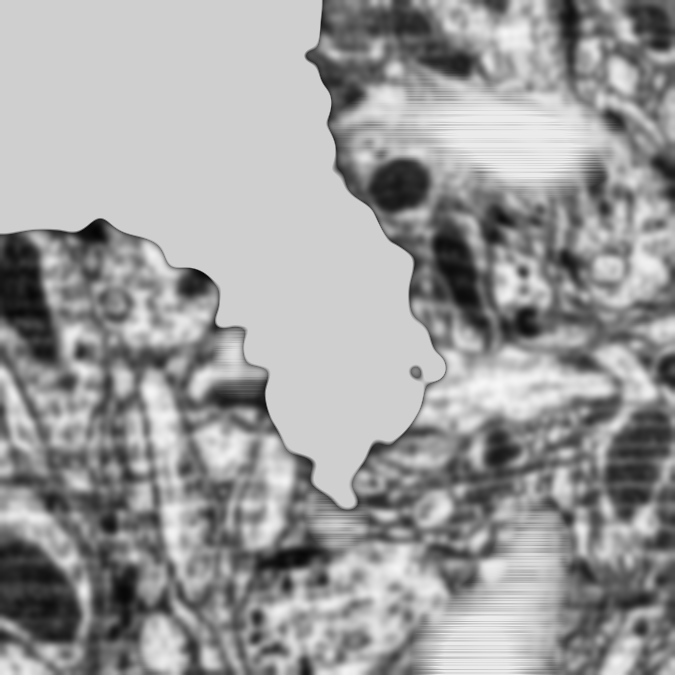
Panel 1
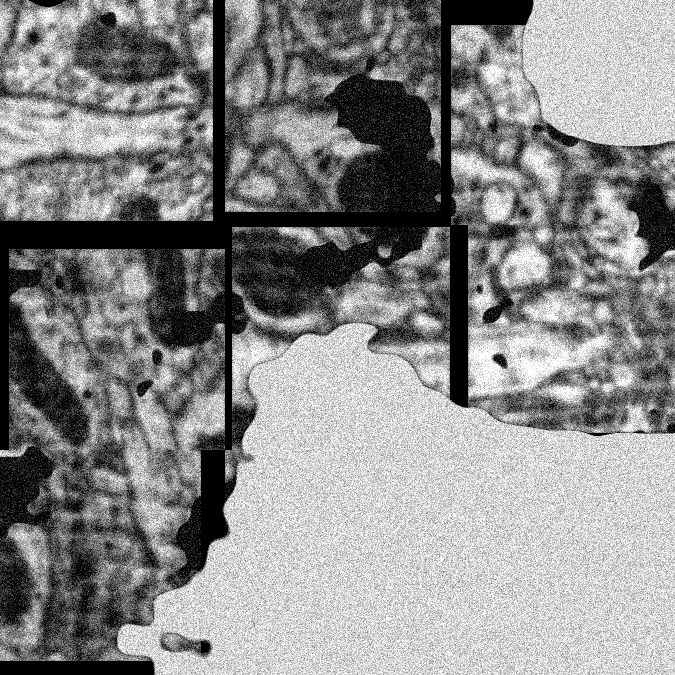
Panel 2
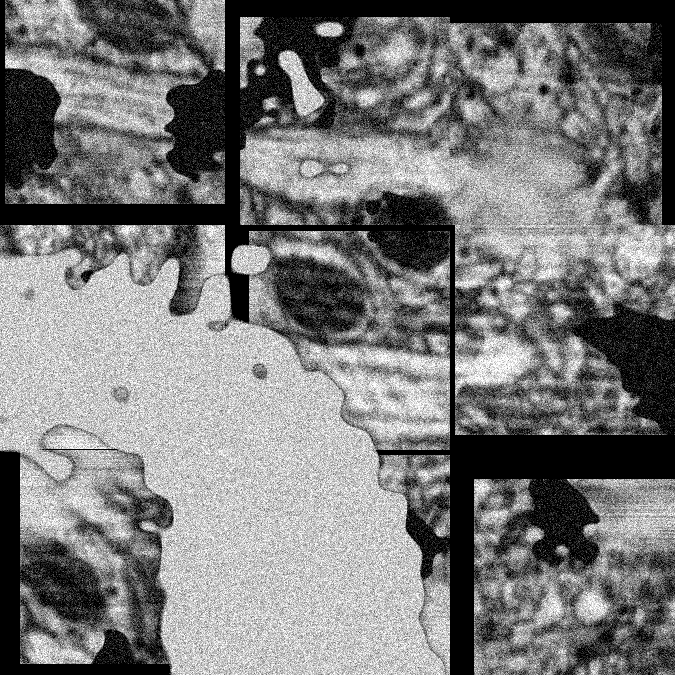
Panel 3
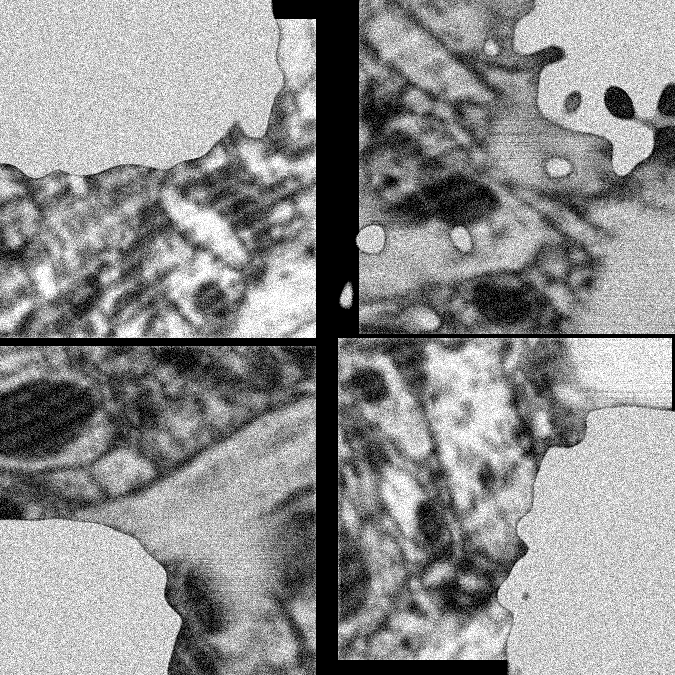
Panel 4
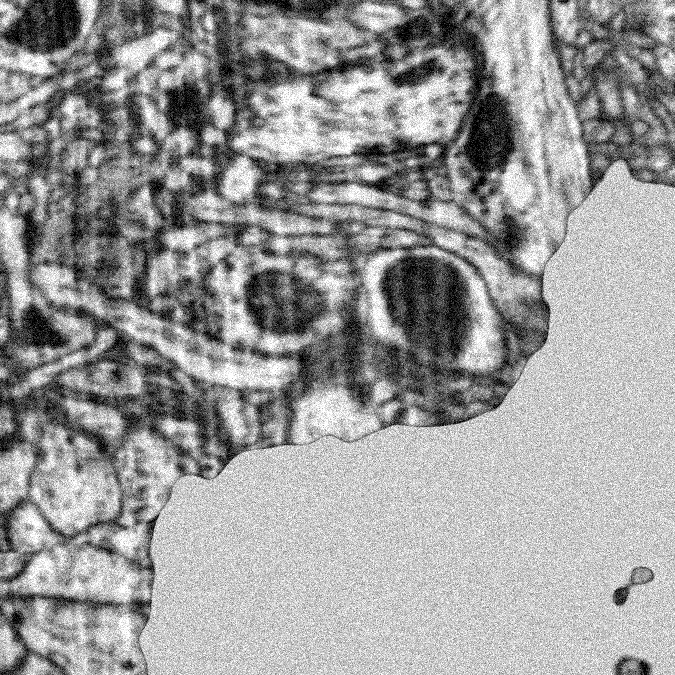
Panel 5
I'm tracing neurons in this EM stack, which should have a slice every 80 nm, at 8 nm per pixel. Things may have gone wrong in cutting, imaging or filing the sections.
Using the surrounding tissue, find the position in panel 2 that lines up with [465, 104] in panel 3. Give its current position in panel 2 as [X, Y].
[464, 91]

